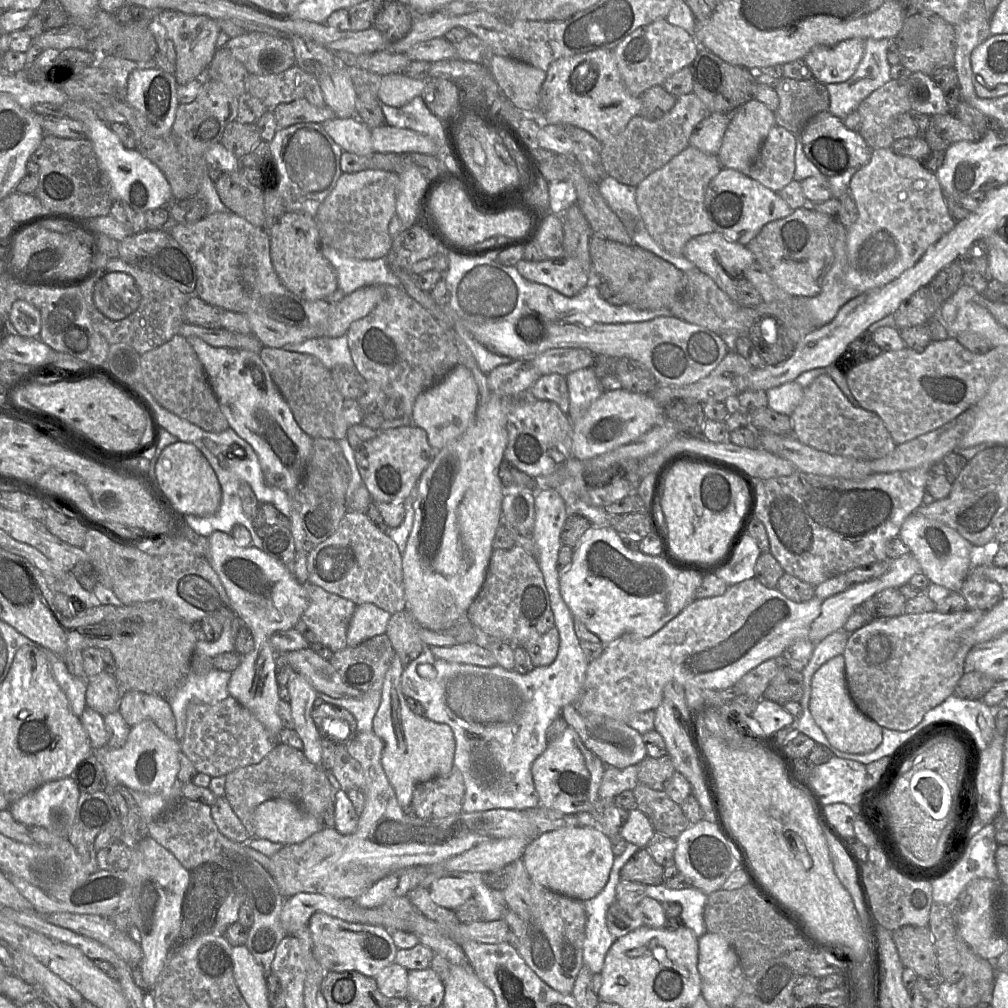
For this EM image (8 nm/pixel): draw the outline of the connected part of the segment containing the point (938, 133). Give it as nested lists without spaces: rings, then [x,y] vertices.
[[[948,113],[930,117],[930,125],[924,135],[932,152],[943,152],[961,141],[975,142],[982,137],[964,124],[956,115]]]

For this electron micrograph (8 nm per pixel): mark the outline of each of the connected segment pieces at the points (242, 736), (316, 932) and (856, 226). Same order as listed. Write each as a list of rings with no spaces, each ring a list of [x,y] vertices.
[[[228,696],[216,704],[191,701],[186,708],[186,727],[181,750],[198,772],[211,777],[226,776],[233,770],[259,763],[279,741],[275,741],[255,715]]]
[[[323,912],[311,916],[309,931],[313,954],[326,972],[357,971],[374,978],[382,969],[394,963],[398,950],[391,930],[383,926],[347,922]]]
[[[892,148],[873,150],[870,161],[858,169],[853,175],[850,181],[850,194],[857,206],[858,218],[846,233],[847,264],[845,267],[845,283],[849,288],[857,293],[857,296],[885,286],[898,278],[905,271],[915,266],[916,263],[924,256],[926,251],[932,245],[937,243],[943,236],[949,233],[957,223],[950,215],[947,205],[947,196],[944,193],[936,174],[926,170],[920,160],[908,156],[898,155],[892,150]]]

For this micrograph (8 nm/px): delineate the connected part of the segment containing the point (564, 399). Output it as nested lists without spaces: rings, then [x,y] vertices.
[[[557,373],[541,375],[530,387],[527,397],[555,402],[566,415],[569,411],[569,391],[566,377]]]

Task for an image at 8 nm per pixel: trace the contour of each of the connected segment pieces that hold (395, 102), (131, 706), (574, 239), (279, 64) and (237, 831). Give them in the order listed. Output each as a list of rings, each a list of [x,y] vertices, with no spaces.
[[[404,73],[383,75],[377,94],[381,104],[402,107],[416,96],[420,96],[426,85],[426,79],[411,78]]]
[[[127,691],[120,700],[119,712],[130,727],[151,720],[168,737],[176,739],[176,720],[166,697]]]
[[[576,203],[568,207],[562,214],[555,215],[562,215],[565,256],[537,262],[521,259],[515,267],[526,280],[547,285],[566,297],[573,297],[592,281],[592,264],[589,251],[592,230]]]
[[[247,32],[230,38],[222,47],[229,49],[250,74],[281,73],[296,64],[294,48],[289,37]]]
[[[225,796],[217,798],[211,806],[211,813],[219,831],[224,836],[232,841],[247,844],[249,834]]]

